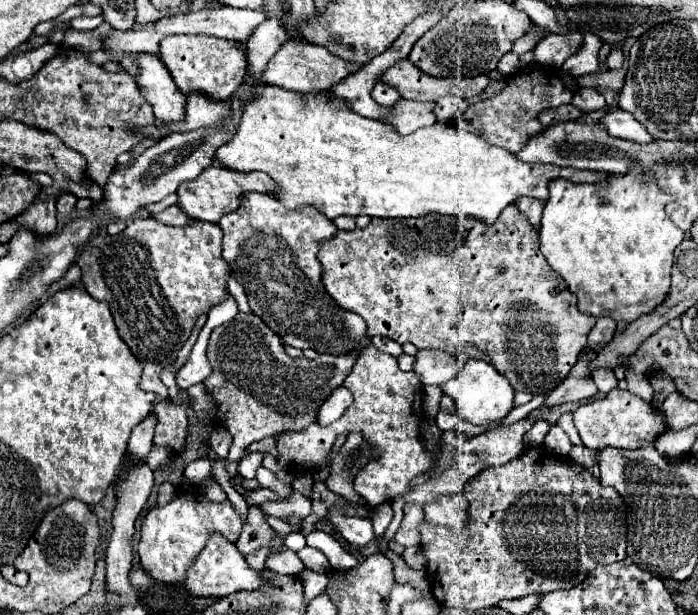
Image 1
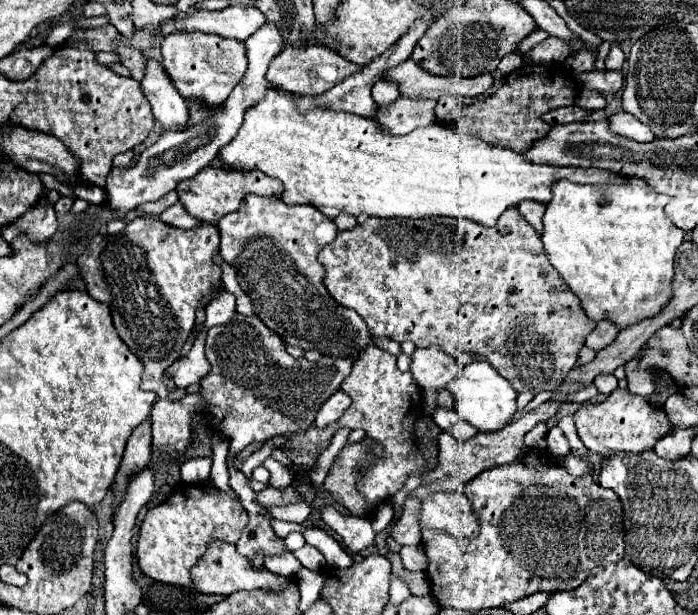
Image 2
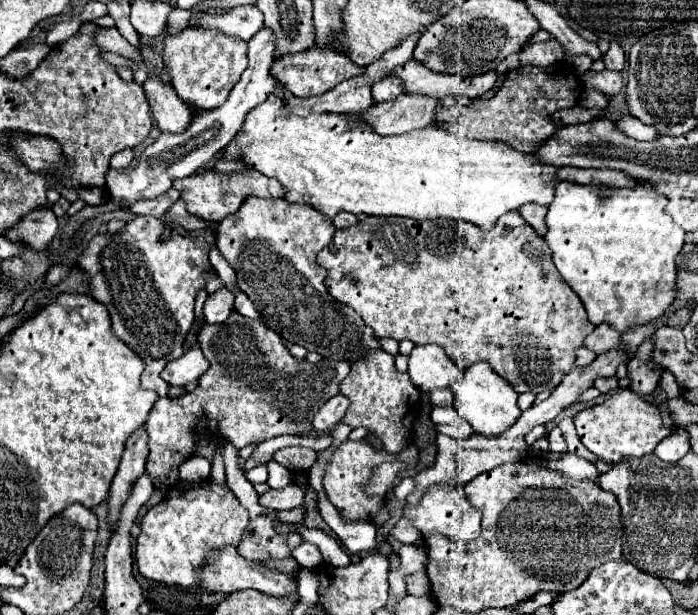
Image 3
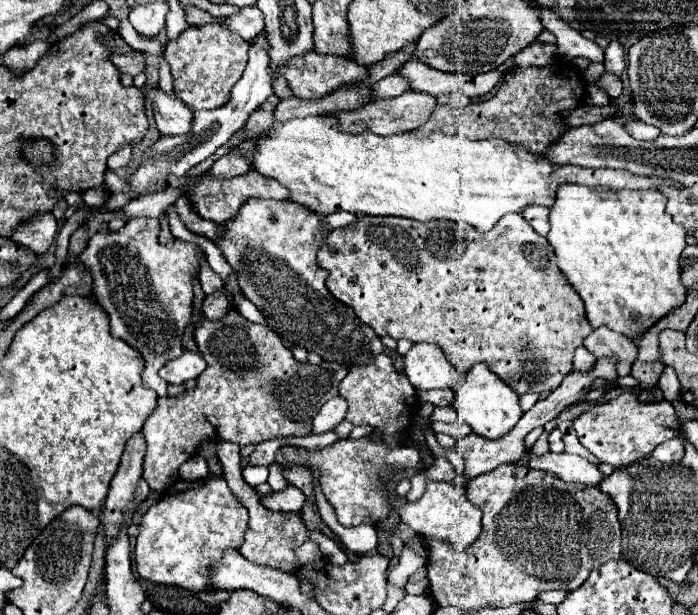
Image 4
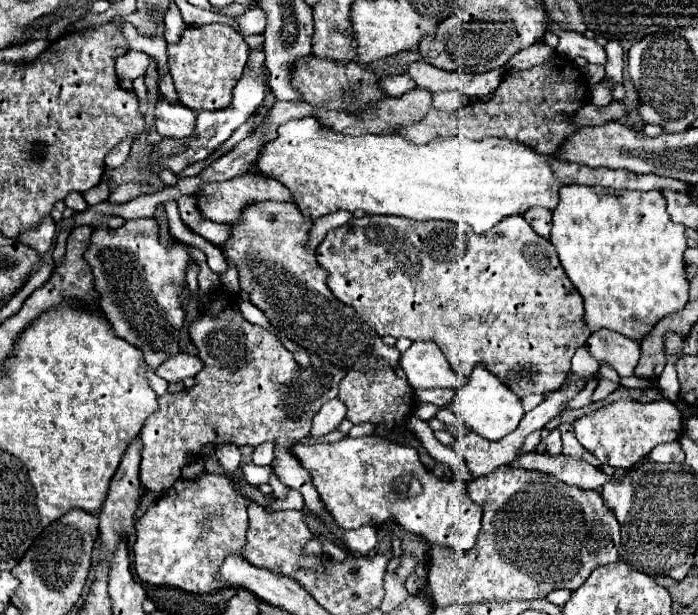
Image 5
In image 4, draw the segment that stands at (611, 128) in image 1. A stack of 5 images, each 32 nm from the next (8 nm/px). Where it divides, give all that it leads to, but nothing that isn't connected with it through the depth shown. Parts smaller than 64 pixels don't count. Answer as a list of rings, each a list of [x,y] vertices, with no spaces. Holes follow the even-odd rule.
[[[628,120],[628,122],[624,124],[624,128],[626,128],[626,132],[628,132],[630,136],[634,136],[636,140],[654,140],[654,138],[660,134],[660,130],[648,126],[648,124],[640,122],[640,120]]]

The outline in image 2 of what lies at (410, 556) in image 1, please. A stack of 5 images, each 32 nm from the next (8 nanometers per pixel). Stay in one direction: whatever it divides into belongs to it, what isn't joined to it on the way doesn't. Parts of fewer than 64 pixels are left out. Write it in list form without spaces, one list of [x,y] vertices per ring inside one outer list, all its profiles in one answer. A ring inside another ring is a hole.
[[[404,546],[400,550],[400,556],[402,556],[402,562],[408,570],[418,570],[418,568],[428,566],[428,558],[420,546]]]

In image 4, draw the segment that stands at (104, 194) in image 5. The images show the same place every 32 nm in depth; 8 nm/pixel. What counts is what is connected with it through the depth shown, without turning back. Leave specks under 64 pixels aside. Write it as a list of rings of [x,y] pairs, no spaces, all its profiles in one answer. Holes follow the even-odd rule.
[[[106,186],[90,188],[86,192],[80,192],[80,196],[82,196],[84,204],[88,204],[88,206],[102,206],[108,200],[108,190],[106,190]]]

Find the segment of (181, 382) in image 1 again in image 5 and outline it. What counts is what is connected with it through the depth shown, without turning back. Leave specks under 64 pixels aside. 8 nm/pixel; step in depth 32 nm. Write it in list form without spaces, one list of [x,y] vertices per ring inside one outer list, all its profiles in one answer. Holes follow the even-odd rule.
[[[180,352],[172,360],[166,360],[156,372],[168,382],[182,382],[184,378],[194,378],[204,368],[204,362],[188,352]]]

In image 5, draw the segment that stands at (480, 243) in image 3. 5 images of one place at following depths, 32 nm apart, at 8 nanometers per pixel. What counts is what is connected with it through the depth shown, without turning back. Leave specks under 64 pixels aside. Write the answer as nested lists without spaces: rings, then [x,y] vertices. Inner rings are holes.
[[[362,216],[362,218],[354,218],[352,224],[346,224],[344,228],[336,228],[326,234],[324,242],[318,246],[318,264],[328,272],[328,288],[332,290],[332,294],[340,302],[352,306],[356,314],[370,328],[378,332],[378,336],[394,336],[394,338],[404,336],[412,342],[432,340],[448,356],[458,376],[468,378],[468,372],[472,372],[476,364],[484,364],[494,376],[498,376],[520,398],[532,392],[544,394],[544,392],[556,390],[562,384],[562,380],[566,378],[566,374],[570,372],[570,360],[574,356],[574,350],[584,346],[586,338],[592,334],[584,322],[582,296],[576,292],[576,288],[572,288],[572,282],[564,276],[564,270],[560,268],[560,262],[556,260],[556,250],[552,248],[550,240],[538,236],[522,216],[506,216],[486,234],[476,234],[468,226],[458,226],[446,220],[414,222],[414,220],[394,218],[394,216]]]

